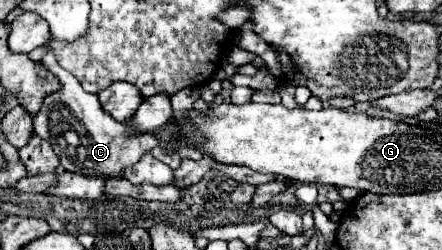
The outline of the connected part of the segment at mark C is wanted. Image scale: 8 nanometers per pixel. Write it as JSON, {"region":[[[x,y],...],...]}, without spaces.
{"region":[[[50,48],[42,64],[58,76],[62,88],[46,96],[42,110],[34,116],[34,132],[54,146],[54,152],[68,172],[102,180],[124,178],[124,168],[128,168],[128,164],[136,164],[144,152],[150,152],[158,144],[152,134],[132,136],[132,132],[128,132],[128,126],[112,120],[112,116],[102,110],[98,96],[88,94],[70,72],[60,68]]]}

